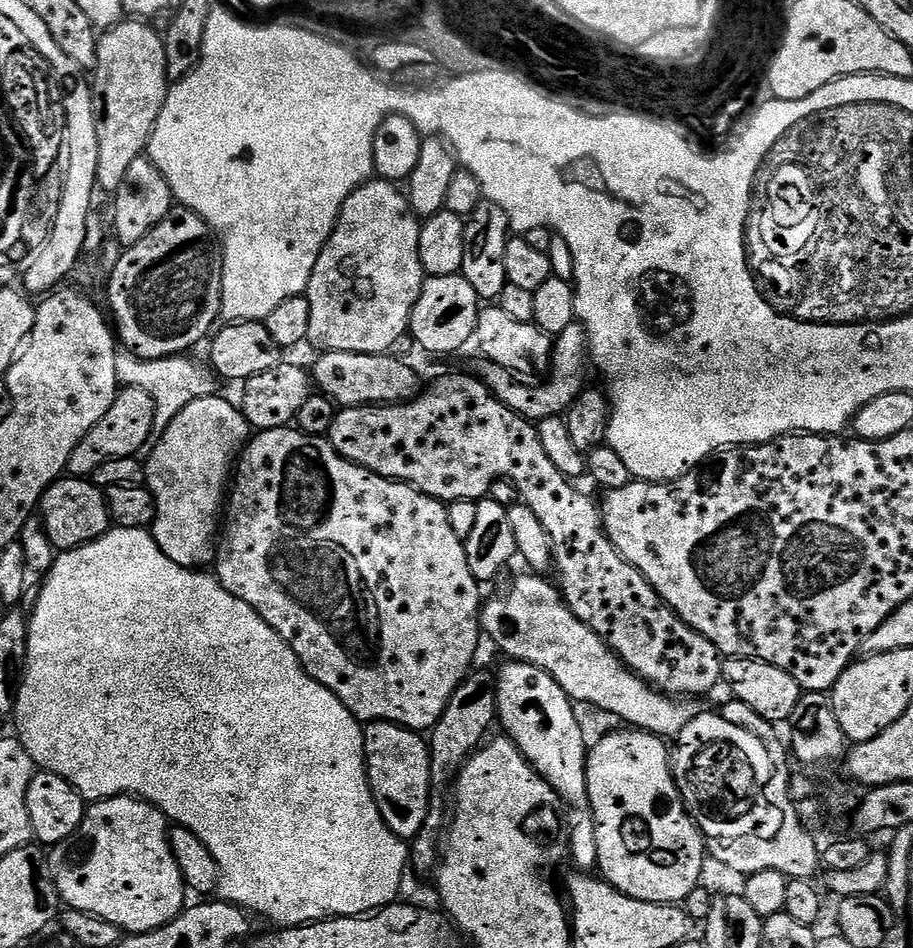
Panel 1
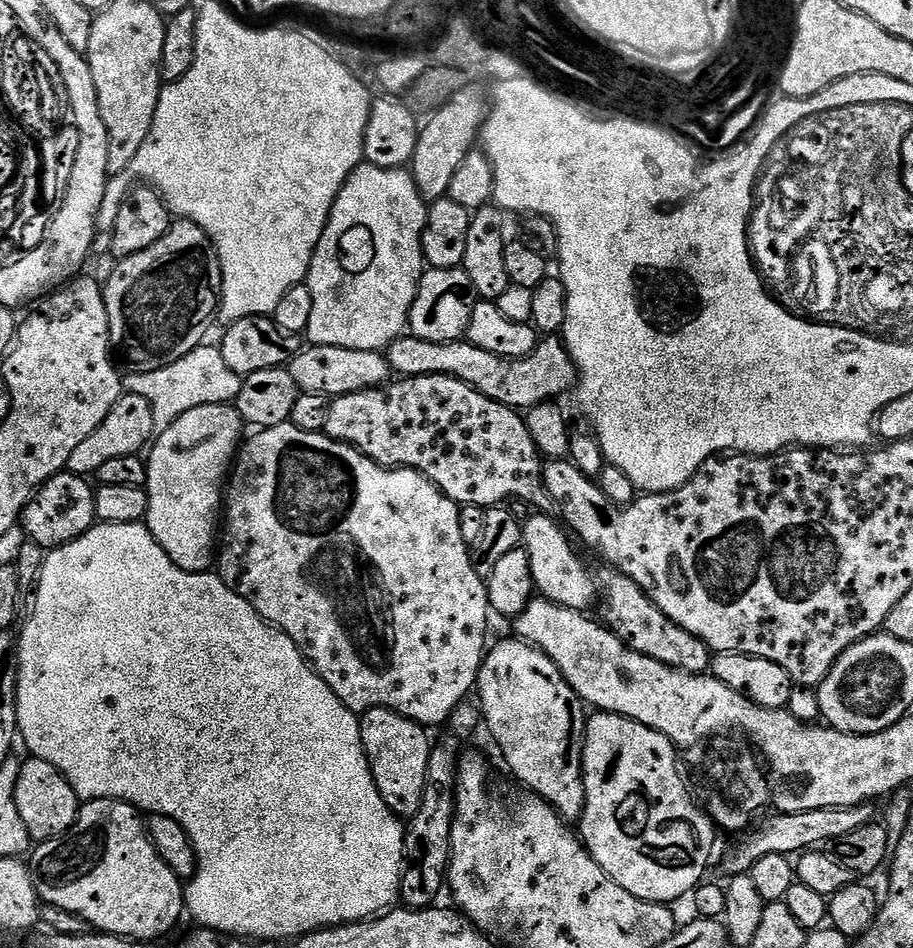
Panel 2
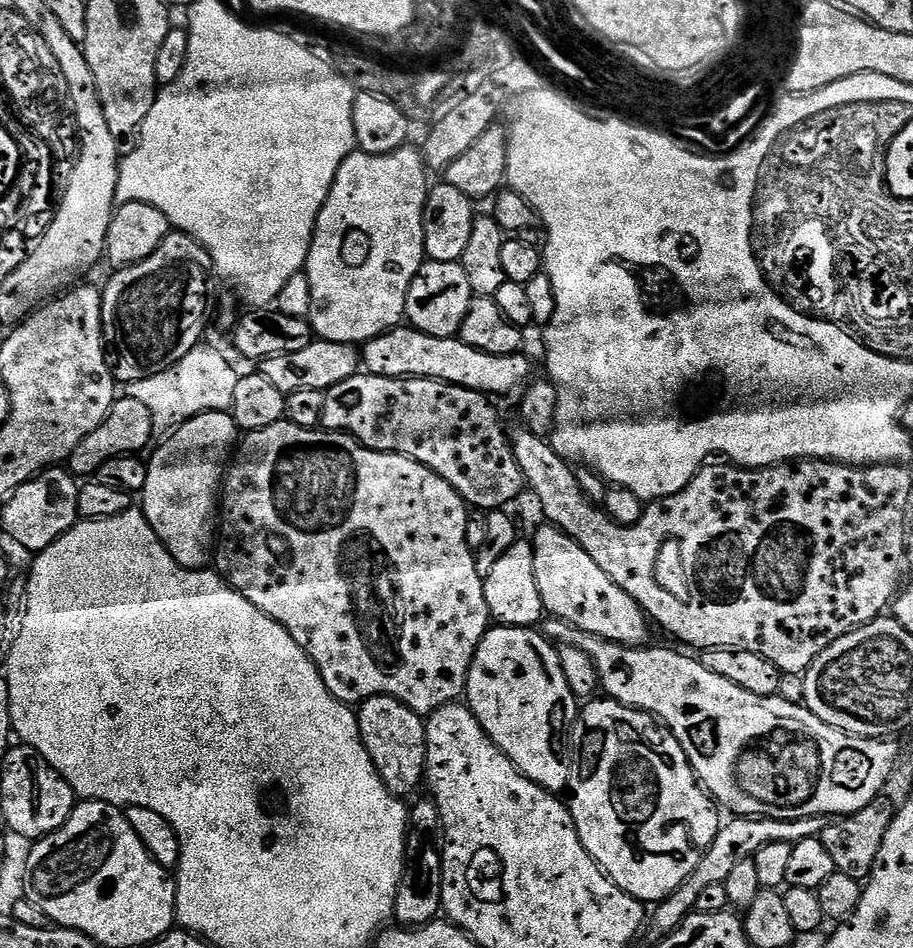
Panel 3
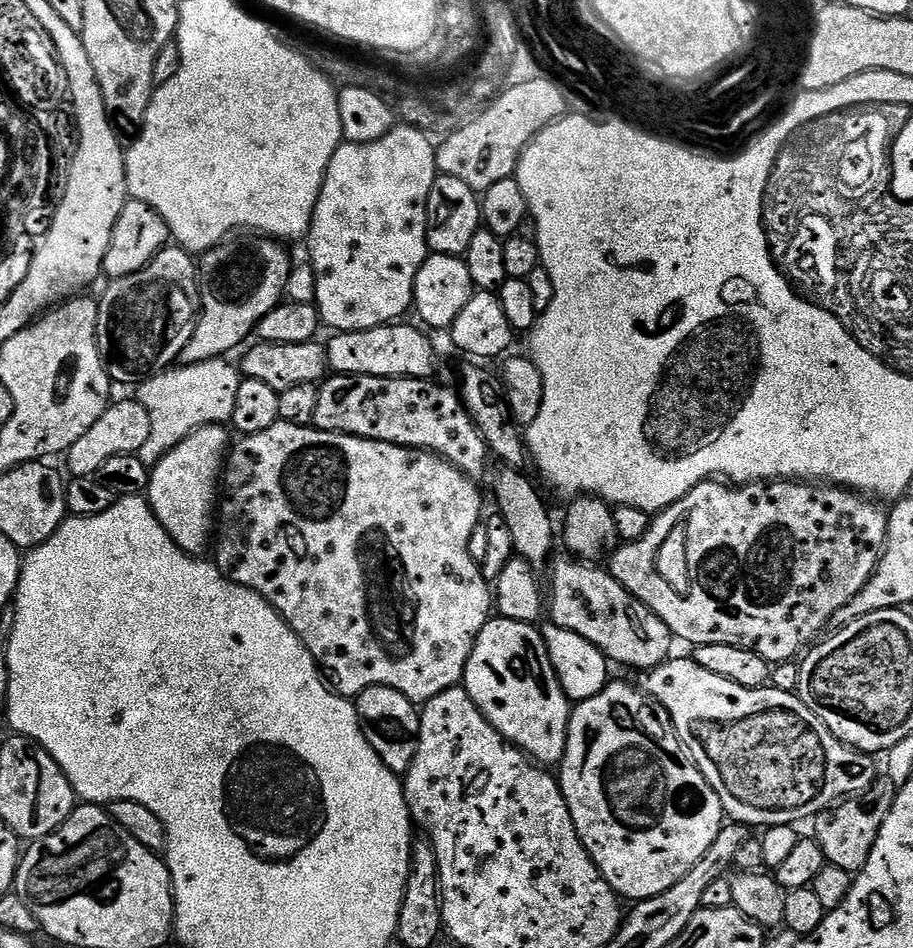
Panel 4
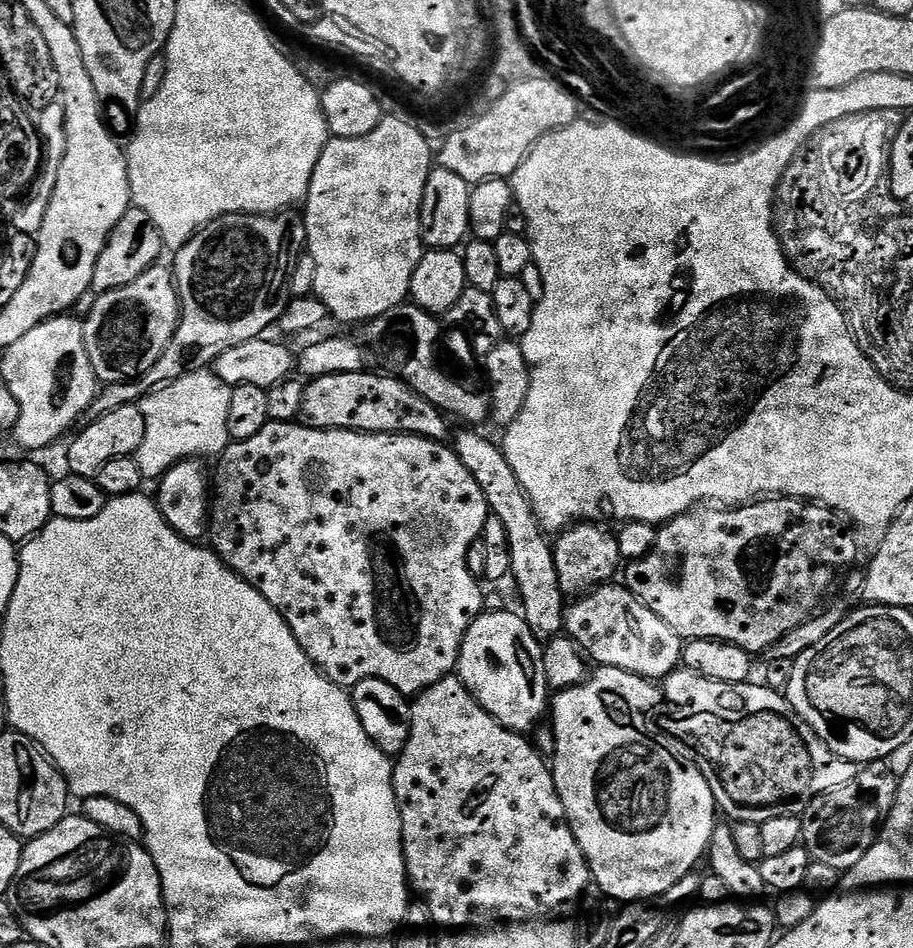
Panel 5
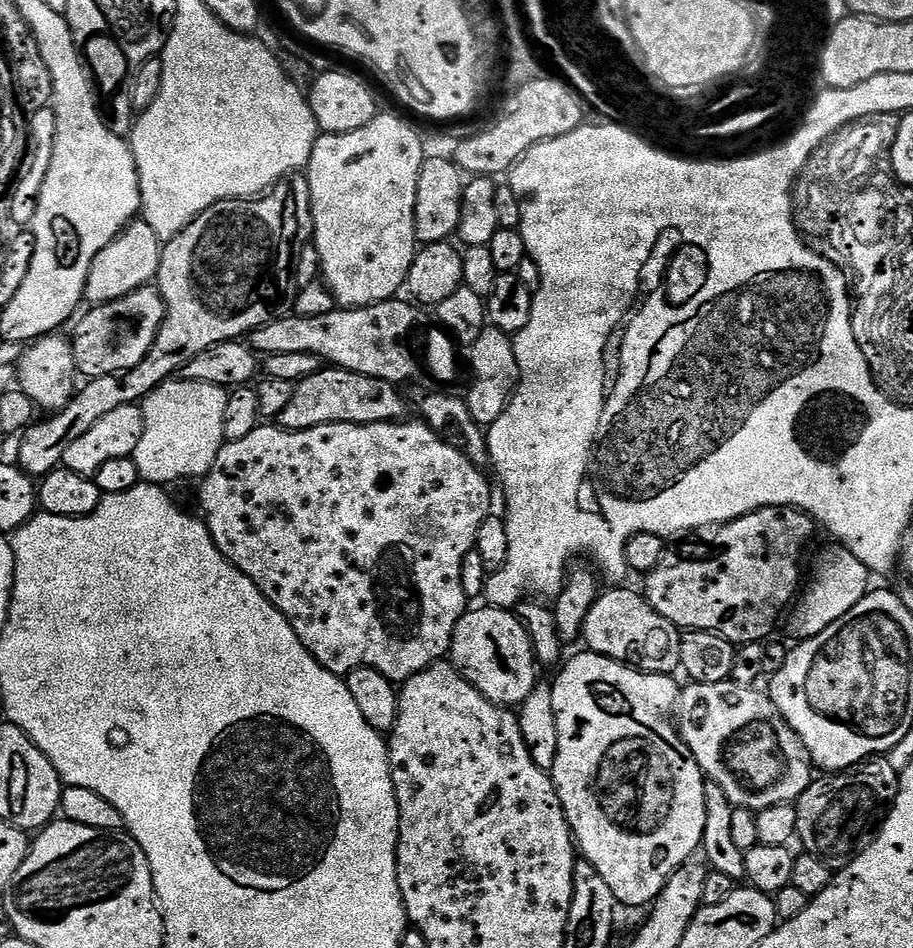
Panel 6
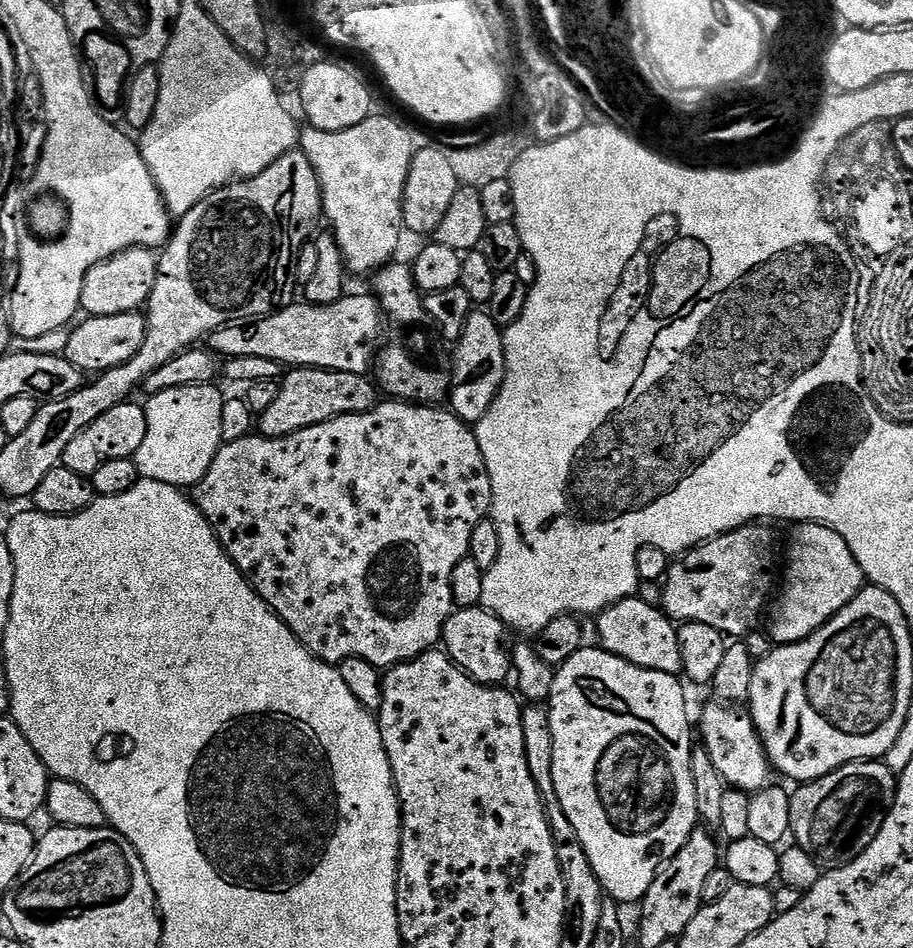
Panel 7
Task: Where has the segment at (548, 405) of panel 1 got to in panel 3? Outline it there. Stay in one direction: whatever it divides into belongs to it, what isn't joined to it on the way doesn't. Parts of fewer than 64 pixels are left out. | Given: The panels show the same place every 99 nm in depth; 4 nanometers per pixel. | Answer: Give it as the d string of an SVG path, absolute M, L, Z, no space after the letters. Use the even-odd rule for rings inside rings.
M411 326L391 328L378 338L369 340L362 348L362 364L373 376L417 376L441 380L483 392L492 398L504 396L515 388L523 389L533 375L531 362L520 352L509 356L486 354L482 350L474 350L474 346L466 346L466 342L459 338L434 338Z

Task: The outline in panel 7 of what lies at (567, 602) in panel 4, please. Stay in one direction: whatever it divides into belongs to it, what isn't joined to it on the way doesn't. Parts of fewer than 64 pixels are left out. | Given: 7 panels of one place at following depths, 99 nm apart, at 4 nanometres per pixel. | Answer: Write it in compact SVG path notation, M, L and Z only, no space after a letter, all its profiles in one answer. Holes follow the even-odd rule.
M629 598L611 604L595 617L599 647L639 668L665 672L671 676L683 673L682 650L678 650L677 625L659 607L641 598Z

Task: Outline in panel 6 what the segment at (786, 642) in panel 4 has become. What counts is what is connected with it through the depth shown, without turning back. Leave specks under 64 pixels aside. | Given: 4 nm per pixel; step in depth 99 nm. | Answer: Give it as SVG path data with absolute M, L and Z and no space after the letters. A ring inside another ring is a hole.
M759 508L757 512L740 516L737 520L727 520L724 524L709 527L707 530L685 539L688 541L685 544L678 545L677 548L672 548L672 546L665 547L662 554L662 562L658 562L655 570L643 577L644 588L642 587L642 595L650 606L654 606L654 610L658 610L658 614L662 614L662 618L666 618L681 630L690 632L717 632L718 635L724 636L731 644L737 646L741 644L759 644L769 639L767 636L775 630L776 623L780 620L780 615L782 615L782 620L786 609L797 599L798 589L801 587L800 559L804 556L804 547L811 542L812 535L815 532L818 532L816 521L807 512L801 512L798 508Z

